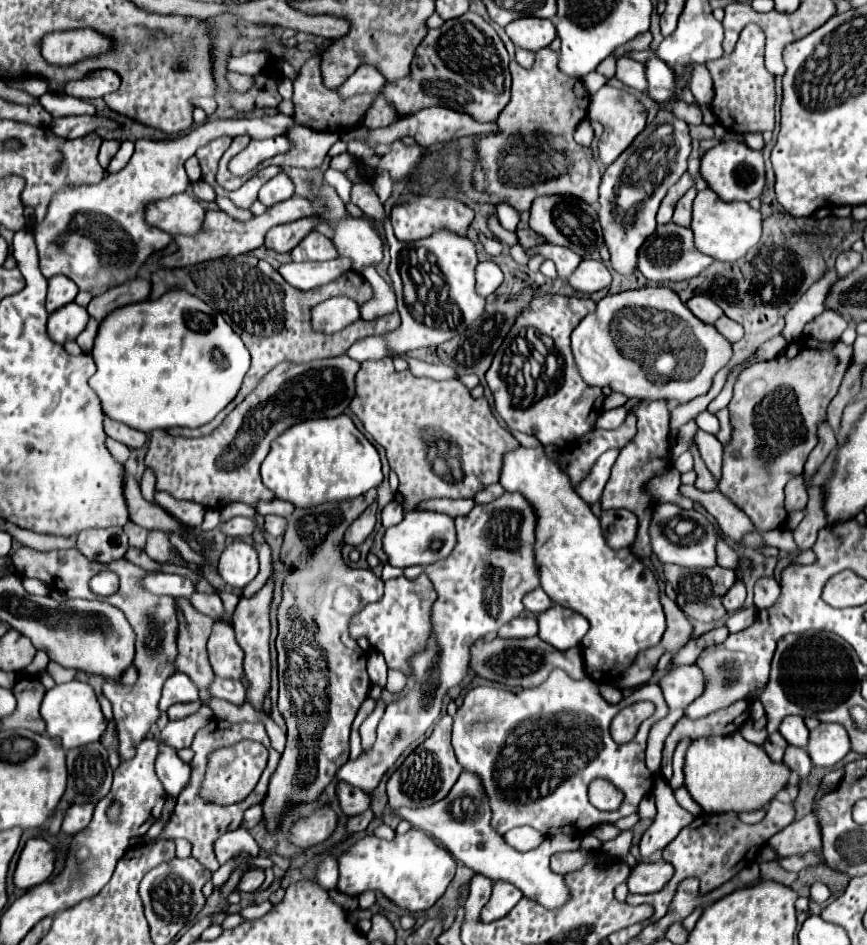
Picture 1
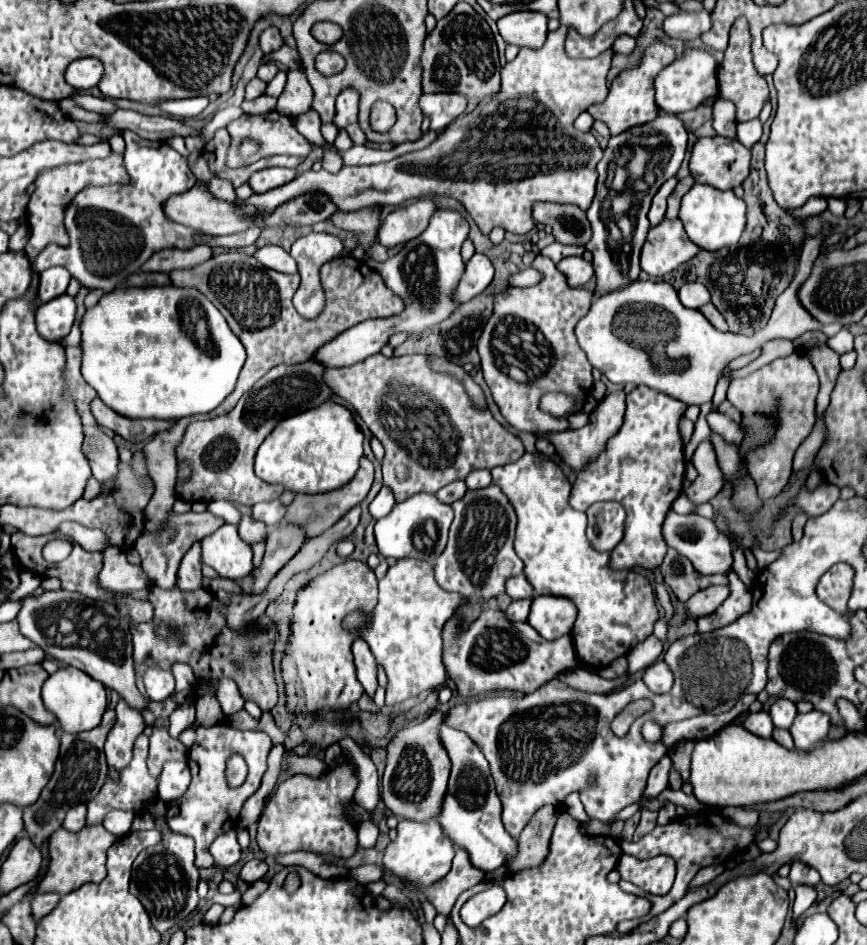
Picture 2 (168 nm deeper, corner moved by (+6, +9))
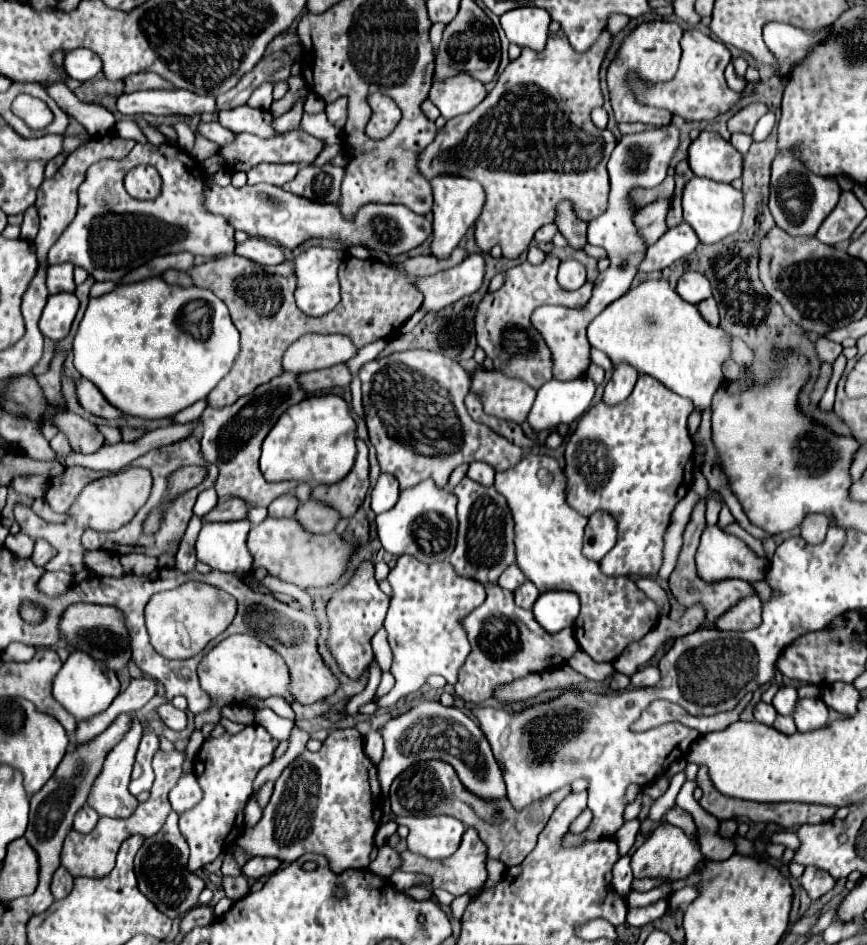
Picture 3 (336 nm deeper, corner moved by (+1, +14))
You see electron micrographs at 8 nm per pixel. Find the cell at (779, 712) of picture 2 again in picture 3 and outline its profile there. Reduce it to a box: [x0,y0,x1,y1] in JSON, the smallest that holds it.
[773,686,799,716]

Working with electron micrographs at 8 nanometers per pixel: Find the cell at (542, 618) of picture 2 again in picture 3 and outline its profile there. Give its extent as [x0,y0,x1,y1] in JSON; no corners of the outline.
[533,590,579,632]

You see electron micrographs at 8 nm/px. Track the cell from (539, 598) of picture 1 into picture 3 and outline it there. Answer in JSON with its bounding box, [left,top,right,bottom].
[499,564,527,590]

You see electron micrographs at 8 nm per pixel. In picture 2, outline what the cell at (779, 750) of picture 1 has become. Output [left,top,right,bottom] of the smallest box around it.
[744,711,774,737]

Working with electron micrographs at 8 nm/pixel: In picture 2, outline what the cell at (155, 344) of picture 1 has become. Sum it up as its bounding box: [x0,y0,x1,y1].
[80,285,246,419]

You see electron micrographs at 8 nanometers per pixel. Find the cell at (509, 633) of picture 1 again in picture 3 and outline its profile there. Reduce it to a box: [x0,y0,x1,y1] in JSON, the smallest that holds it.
[513,580,539,610]

